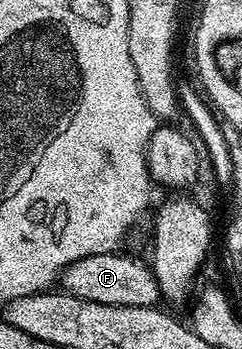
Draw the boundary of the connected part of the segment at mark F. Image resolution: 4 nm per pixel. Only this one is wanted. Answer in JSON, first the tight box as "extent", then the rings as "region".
{"extent":[61,252,161,307],"region":[[[123,252],[91,254],[72,262],[62,271],[61,285],[66,294],[79,297],[81,300],[96,301],[100,304],[127,305],[128,307],[156,306],[161,294],[157,278],[152,268]]]}

